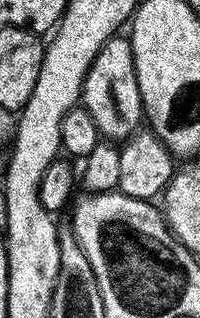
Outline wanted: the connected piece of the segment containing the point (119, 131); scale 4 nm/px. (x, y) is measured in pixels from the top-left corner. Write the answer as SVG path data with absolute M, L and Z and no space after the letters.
M113 37L103 45L86 74L80 103L97 125L99 136L107 140L125 141L143 126L140 85L134 72L134 50L129 38Z

